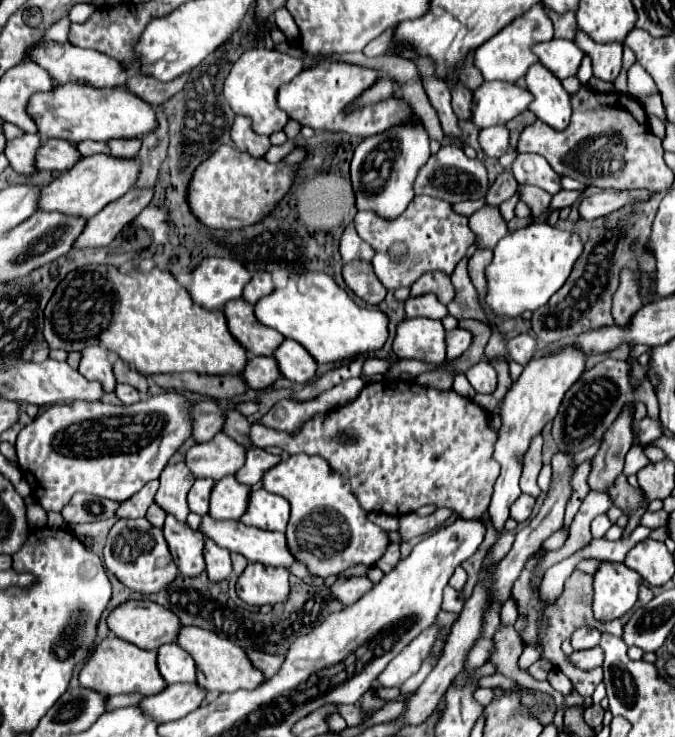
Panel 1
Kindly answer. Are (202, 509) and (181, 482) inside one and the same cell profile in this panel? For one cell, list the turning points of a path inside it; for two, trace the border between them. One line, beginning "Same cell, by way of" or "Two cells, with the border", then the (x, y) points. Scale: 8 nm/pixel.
Two cells, with the border (191, 512), (187, 502), (187, 496), (197, 478)

